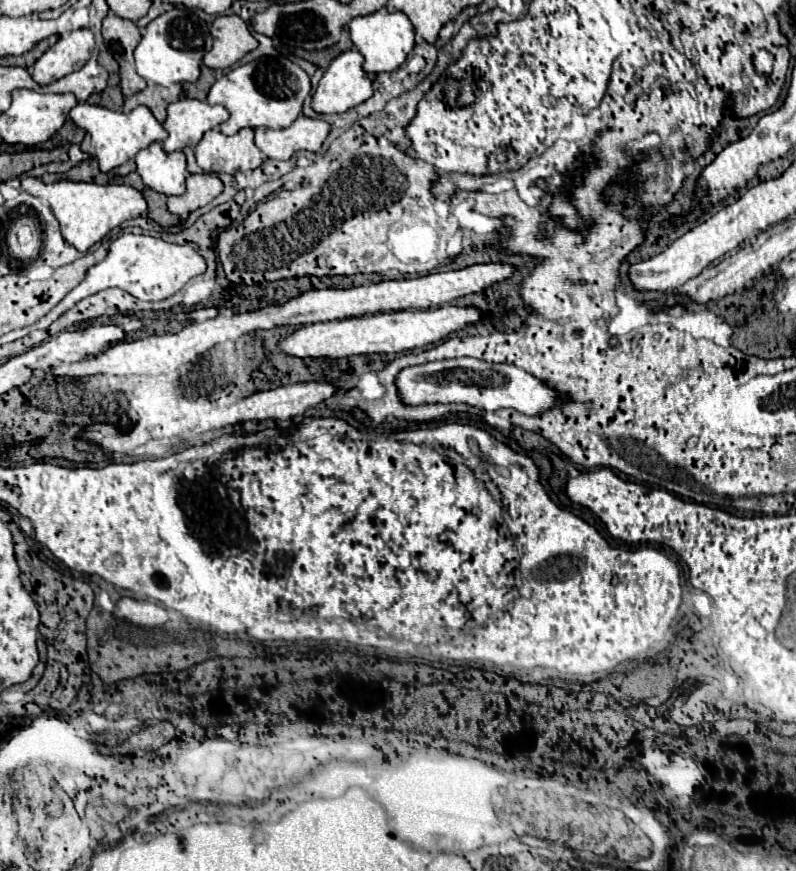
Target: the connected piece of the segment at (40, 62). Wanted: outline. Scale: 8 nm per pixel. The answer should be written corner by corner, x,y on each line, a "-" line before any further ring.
80,28
60,38
50,50
46,50
32,66
32,78
46,86
64,78
70,72
80,70
94,50
94,34
88,28

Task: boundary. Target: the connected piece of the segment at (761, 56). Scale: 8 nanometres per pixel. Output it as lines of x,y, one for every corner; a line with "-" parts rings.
756,50
754,56
752,56
752,64
754,64
754,70
756,70
758,74
770,78
772,66
774,66
772,54
770,54
770,52
766,52
766,50

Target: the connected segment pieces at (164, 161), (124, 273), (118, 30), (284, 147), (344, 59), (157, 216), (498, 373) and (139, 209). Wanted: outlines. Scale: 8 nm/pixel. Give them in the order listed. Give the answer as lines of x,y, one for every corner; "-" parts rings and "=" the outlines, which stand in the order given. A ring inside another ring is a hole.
160,142
150,144
148,148
136,154
138,174
144,184
160,194
176,196
184,192
186,180
186,156
184,152
166,154
=
122,234
110,244
108,256
98,262
96,266
86,270
84,280
72,288
66,298
62,298
46,316
42,316
36,324
14,330
6,336
6,342
12,342
16,338
22,338
24,334
36,330
36,328
48,328
58,316
62,316
66,310
70,310
76,302
80,302
86,296
92,296
100,290
106,288
120,288
126,290
128,294
140,298
140,300
164,300
174,296
190,278
204,274
206,272
206,262
204,258
190,246
180,246
180,244
170,244
164,242
162,238
152,238
152,236
136,236
136,234
=
108,12
108,16
104,18
104,26
102,26
102,36
104,42
108,46
108,52
114,56
114,60
120,64
120,76
122,80
130,80
130,92
138,92
142,90
142,78
136,74
134,70
134,48
140,42
140,32
136,28
136,24
132,20
120,18
112,12
=
298,116
292,126
282,130
256,128
256,146
274,160
288,160
298,150
318,152
330,132
330,124
320,118
=
346,50
340,56
336,56
332,60
332,64
328,66
328,70
324,72
324,76
318,82
316,92
312,94
312,108
318,114
338,114
338,112
346,112
348,108
354,108
358,104
362,104
364,100
368,100
372,96
372,80
368,78
368,74
362,70
362,54
358,50
=
144,188
142,194
146,196
148,206
150,206
148,216
150,216
154,222
158,222
160,226
176,226
176,224
182,224
182,220
180,220
178,216
174,216
174,214
170,214
170,212
166,210
166,200
164,200
164,198
154,198
154,196
160,196
160,194
156,194
156,192
148,190
148,188
=
458,358
466,362
426,362
408,366
396,374
396,388
400,402
406,406
420,404
468,404
484,412
500,408
514,408
522,414
534,416
558,404
558,392
512,364
492,364
476,358
=
24,180
24,190
30,190
34,196
44,198
54,216
60,222
60,232
64,236
66,242
70,242
78,252
86,252
92,244
96,244
98,240
102,240
112,228
116,228
118,224
142,216
146,212
146,200
144,196
126,184
86,184
86,182
72,182
72,180
60,180
60,182
52,182
52,184
44,184
40,180
30,182
30,186
26,186

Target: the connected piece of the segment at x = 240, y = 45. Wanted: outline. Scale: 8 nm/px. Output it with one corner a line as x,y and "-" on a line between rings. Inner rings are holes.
236,14
218,16
212,24
214,46
208,54
204,54
204,64
208,68
230,68
236,64
244,54
252,52
258,42
250,34
248,24

